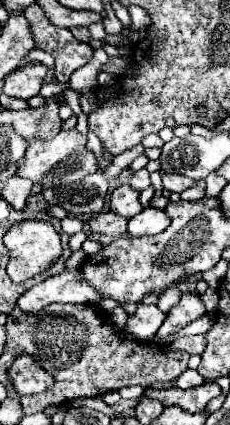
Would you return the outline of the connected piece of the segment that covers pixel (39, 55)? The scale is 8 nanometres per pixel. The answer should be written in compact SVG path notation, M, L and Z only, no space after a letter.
M39 49L31 50L31 52L25 58L23 58L23 60L21 60L18 67L24 66L29 61L39 61L53 71L55 69L54 58L49 53Z

